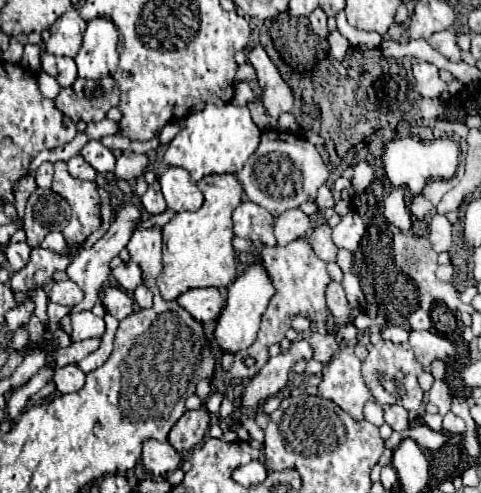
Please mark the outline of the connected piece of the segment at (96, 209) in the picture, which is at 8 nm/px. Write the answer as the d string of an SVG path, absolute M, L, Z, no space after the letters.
M56 162L52 190L67 200L71 207L70 224L62 230L66 244L80 246L102 224L98 186L96 182L72 178L66 164Z

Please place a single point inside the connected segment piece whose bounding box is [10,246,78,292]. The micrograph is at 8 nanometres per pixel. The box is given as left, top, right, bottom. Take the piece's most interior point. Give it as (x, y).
(43, 263)

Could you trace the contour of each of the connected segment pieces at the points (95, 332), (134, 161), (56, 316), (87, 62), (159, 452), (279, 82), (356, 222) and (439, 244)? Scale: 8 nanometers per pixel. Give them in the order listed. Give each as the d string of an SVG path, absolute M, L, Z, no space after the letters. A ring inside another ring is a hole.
M76 312L76 314L70 314L70 318L72 318L74 334L78 334L80 340L100 338L104 334L104 320L94 316L92 312Z
M124 150L122 156L116 160L114 174L116 174L118 178L134 180L134 178L138 178L138 176L144 174L146 164L148 164L148 156L146 156L146 154L136 154L136 152Z
M48 302L48 322L46 322L46 330L58 330L58 322L66 314L70 314L70 310L66 306Z
M104 16L92 18L84 32L84 42L76 54L78 76L102 78L116 72L118 66L118 28Z
M146 440L144 442L144 460L142 464L154 474L154 476L162 476L168 472L174 472L180 468L180 454L174 450L174 446L170 442L158 442L158 440Z
M256 44L250 54L248 54L250 64L254 66L256 74L258 74L258 84L262 88L262 96L260 100L264 102L266 110L270 116L280 116L284 112L292 110L292 90L286 84L286 80L280 76L278 68L274 66L274 62L270 60L270 56L266 54L266 50Z
M350 212L346 216L342 216L340 224L332 230L332 240L338 248L346 248L350 252L354 252L360 244L360 238L364 236L366 226L362 222L362 218L356 212Z
M432 216L430 220L430 244L434 248L434 252L448 252L452 246L452 226L446 220L446 216Z

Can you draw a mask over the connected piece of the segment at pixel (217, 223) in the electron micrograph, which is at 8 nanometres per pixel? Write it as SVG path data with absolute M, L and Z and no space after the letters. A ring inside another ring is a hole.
M214 174L198 182L204 204L196 212L178 212L164 228L163 269L157 278L162 298L176 300L192 288L228 288L236 274L236 254L232 248L232 210L240 204L242 186L234 174Z

